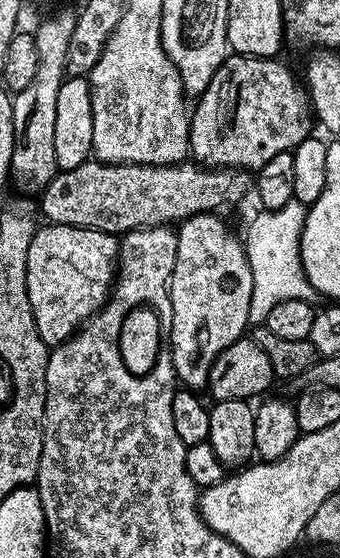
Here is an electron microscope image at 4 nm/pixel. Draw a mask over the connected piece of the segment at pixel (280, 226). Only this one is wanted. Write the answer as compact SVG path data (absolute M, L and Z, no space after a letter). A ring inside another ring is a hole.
M293 200L280 209L263 209L252 219L247 237L245 233L247 258L253 271L253 299L249 303L249 322L266 322L269 311L273 311L277 303L285 303L285 299L311 301L316 296L315 289L305 275L299 254L307 210L308 206Z

